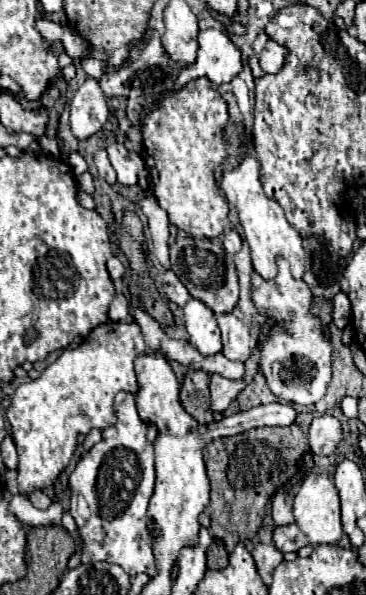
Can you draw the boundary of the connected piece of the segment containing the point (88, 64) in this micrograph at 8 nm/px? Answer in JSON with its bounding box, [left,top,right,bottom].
[81,56,103,80]

